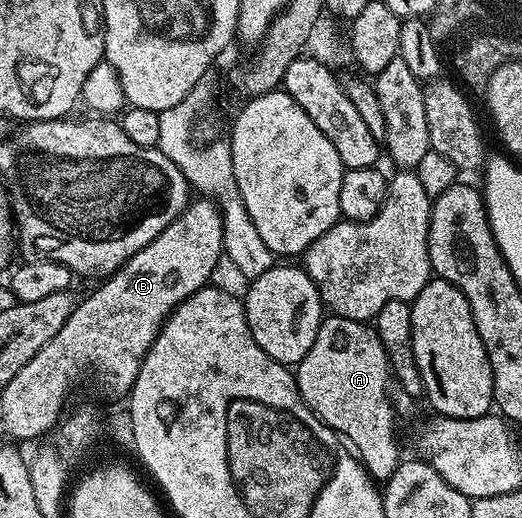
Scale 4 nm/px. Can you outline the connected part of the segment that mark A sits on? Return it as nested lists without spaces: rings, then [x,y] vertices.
[[[335,314],[323,318],[316,341],[312,341],[312,349],[308,349],[306,356],[296,365],[296,378],[298,392],[307,409],[342,436],[361,459],[370,478],[375,481],[389,479],[400,462],[398,437],[394,429],[396,414],[391,403],[392,372],[388,353],[373,326]]]

